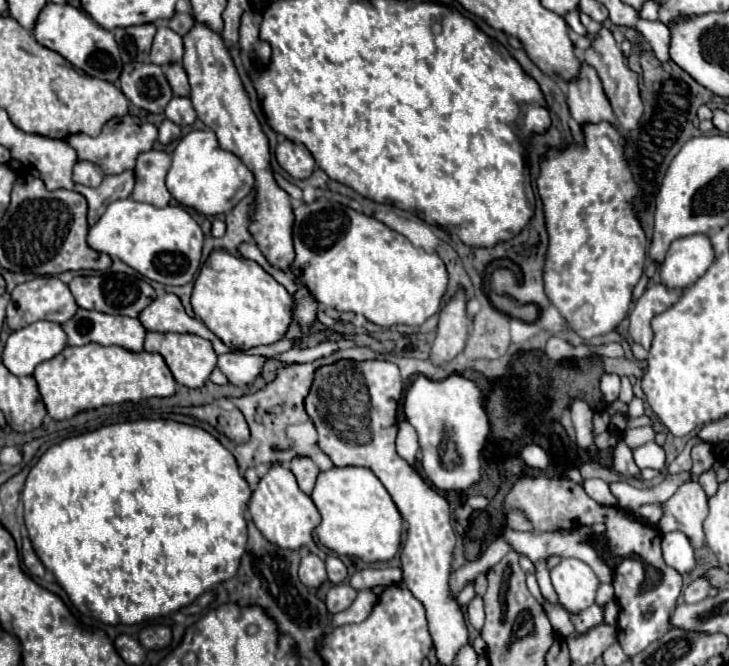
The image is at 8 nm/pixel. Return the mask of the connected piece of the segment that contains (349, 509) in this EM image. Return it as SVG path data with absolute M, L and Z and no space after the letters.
M347 466L321 472L311 500L323 518L317 526L319 542L335 554L355 556L363 562L387 562L399 552L403 516L371 470Z

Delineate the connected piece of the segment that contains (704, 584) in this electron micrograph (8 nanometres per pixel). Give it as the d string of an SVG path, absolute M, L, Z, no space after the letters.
M697 578L697 580L693 580L687 588L685 588L685 592L683 592L683 600L687 602L687 604L695 604L695 602L701 602L703 598L707 598L707 592L709 592L709 582L705 580L705 578Z

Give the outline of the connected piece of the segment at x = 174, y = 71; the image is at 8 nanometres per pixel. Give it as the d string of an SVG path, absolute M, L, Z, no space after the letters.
M171 64L165 68L167 72L167 80L171 84L171 90L175 96L189 96L189 82L187 82L187 74L183 70L181 64Z

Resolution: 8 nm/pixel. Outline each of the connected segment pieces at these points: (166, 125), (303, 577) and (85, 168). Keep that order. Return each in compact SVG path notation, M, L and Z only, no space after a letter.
M163 120L163 124L159 126L159 142L161 144L169 144L173 140L177 140L181 136L181 128L177 124L173 124L171 120Z
M315 554L303 556L299 564L299 580L309 588L319 588L327 580L325 562Z
M77 162L72 172L73 180L83 186L99 186L103 176L103 170L93 162Z

